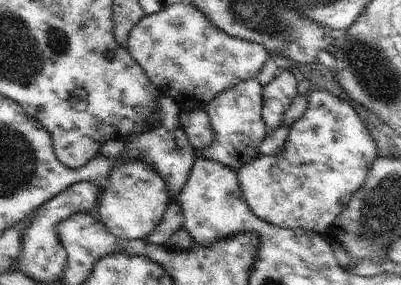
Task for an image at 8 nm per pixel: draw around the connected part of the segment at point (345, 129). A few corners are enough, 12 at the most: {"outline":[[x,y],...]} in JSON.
{"outline":[[324,89],[279,154],[237,170],[257,218],[322,236],[377,145]]}

